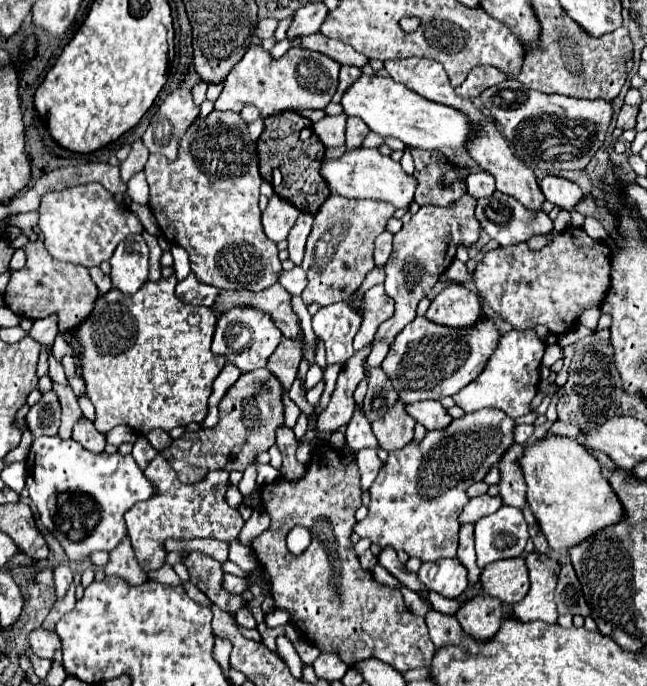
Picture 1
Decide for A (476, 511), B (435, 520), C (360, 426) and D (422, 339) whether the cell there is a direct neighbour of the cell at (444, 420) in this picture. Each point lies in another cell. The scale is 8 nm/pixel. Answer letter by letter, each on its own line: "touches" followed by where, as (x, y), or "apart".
A: apart
B: touches (441, 429)
C: apart
D: touches (422, 400)

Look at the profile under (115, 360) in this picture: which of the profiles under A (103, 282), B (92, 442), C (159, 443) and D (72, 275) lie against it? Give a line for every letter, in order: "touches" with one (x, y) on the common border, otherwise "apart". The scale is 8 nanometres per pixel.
A: touches (106, 292)
B: touches (97, 429)
C: touches (157, 428)
D: touches (82, 320)

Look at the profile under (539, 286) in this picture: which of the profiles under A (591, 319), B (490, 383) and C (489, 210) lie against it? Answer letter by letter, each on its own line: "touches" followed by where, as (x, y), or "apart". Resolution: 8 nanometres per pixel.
A: touches (587, 309)
B: touches (524, 329)
C: touches (512, 244)

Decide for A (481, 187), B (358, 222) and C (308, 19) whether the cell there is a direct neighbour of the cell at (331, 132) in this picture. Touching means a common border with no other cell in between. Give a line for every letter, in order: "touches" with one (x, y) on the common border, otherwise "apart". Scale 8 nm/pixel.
A: apart
B: apart
C: apart

